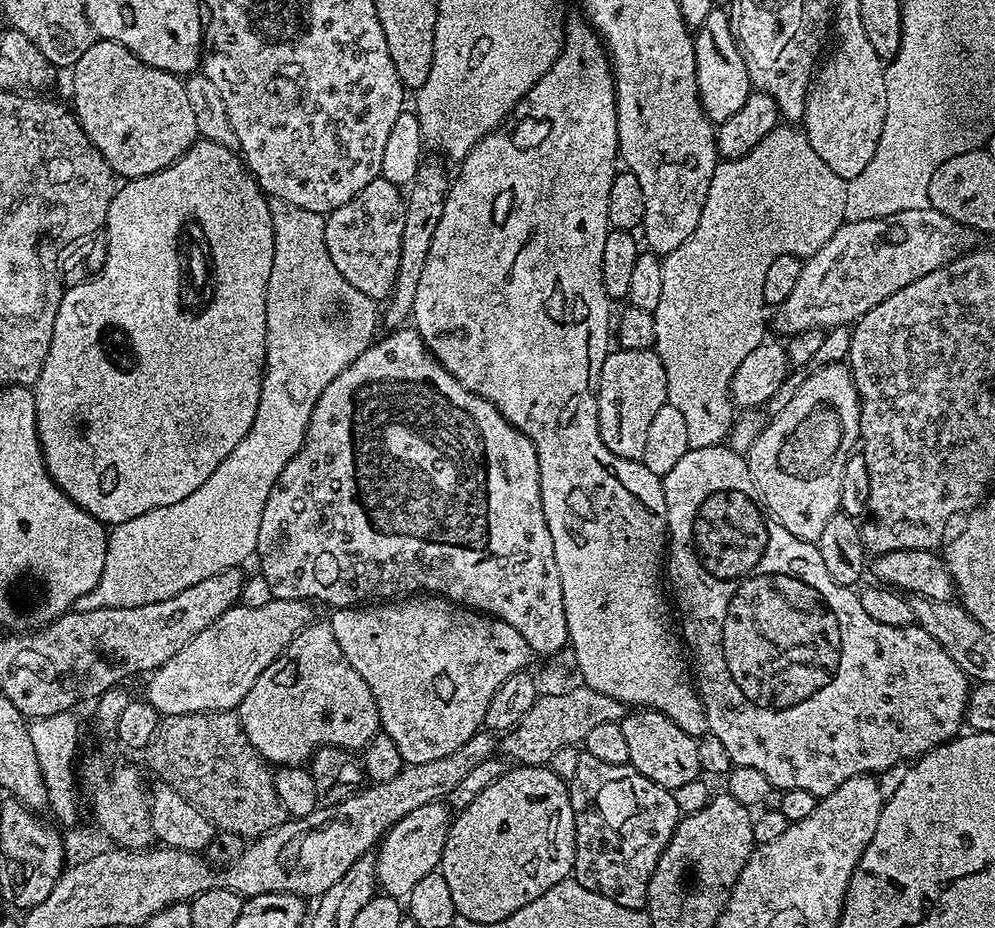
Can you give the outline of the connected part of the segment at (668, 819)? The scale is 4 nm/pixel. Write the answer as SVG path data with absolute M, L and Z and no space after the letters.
M581 751L579 755L572 780L567 781L576 823L576 857L572 867L574 878L586 886L586 890L602 894L618 902L618 906L643 909L648 903L648 887L654 868L658 866L658 858L666 850L682 819L678 802L674 802L669 789L650 782L650 778L643 776L629 763L601 762L586 751Z

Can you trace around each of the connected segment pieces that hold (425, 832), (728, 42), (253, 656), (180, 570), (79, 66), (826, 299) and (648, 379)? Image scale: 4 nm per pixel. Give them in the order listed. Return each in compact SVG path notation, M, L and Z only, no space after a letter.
M444 802L418 806L418 810L410 810L406 818L384 834L375 853L376 882L383 895L407 898L420 879L439 869L442 850L454 819L453 813L448 813L448 806Z
M713 6L710 14L706 14L706 22L702 22L702 26L695 29L694 54L700 105L704 115L713 125L719 126L726 118L730 118L730 114L738 114L738 110L746 106L746 98L754 90L732 29L729 13L725 9L723 12L720 6Z
M277 600L266 606L246 606L226 610L198 638L194 638L170 662L147 677L146 699L161 717L192 715L195 712L220 712L239 709L250 686L274 662L283 656L292 639L313 623L313 605L307 600Z
M269 199L268 209L274 230L274 262L266 282L266 358L254 426L250 426L246 438L230 450L218 470L214 470L214 474L210 474L210 478L206 478L206 482L190 494L190 498L182 498L182 502L174 502L174 506L158 506L146 514L138 514L138 518L130 518L130 522L122 522L109 531L102 578L90 594L78 598L76 608L81 612L162 602L166 598L174 598L174 594L182 594L186 586L194 586L222 570L241 567L245 563L243 560L253 559L258 542L258 522L262 522L266 498L270 498L270 490L274 490L282 470L286 470L286 462L302 450L310 414L314 414L314 406L318 398L322 398L322 390L330 386L330 382L334 382L334 378L338 378L350 362L357 360L377 335L377 301L341 281L326 250L325 217L314 210L302 210L285 200Z
M93 39L90 50L70 69L70 76L71 111L117 177L137 180L166 170L197 143L184 80L173 72L144 64L126 46Z
M931 206L922 210L902 210L898 214L890 214L886 218L870 218L869 220L849 220L840 225L840 229L830 238L830 242L819 245L812 257L804 260L802 275L794 285L790 298L778 306L776 317L771 317L770 324L781 332L784 338L798 334L811 328L837 328L843 324L852 326L861 320L874 306L886 302L890 294L898 294L902 286L910 286L910 282L918 282L926 274L954 262L967 252L977 251L978 233L962 222L954 222L946 214L934 210Z
M650 348L609 351L602 362L600 378L594 385L594 403L602 442L606 442L618 458L643 461L650 422L654 414L658 414L658 410L668 403L666 370L659 354Z

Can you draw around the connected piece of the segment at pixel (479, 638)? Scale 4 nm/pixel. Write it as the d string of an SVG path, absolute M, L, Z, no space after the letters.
M416 594L411 598L400 598L395 602L372 602L367 606L353 606L350 608L337 608L331 613L330 623L334 630L334 638L338 638L338 646L342 646L342 654L346 654L346 662L362 674L366 686L370 686L370 694L374 694L374 702L378 706L380 715L380 727L390 738L394 738L394 746L398 746L398 754L402 754L405 765L421 764L422 762L434 762L434 758L446 758L446 754L454 754L462 742L470 742L470 738L475 732L484 728L486 718L486 706L490 698L510 678L515 672L525 671L529 667L528 663L534 660L532 647L504 620L498 620L495 616L487 615L483 612L473 612L472 609L454 604L450 600L445 600L442 596L435 594Z

